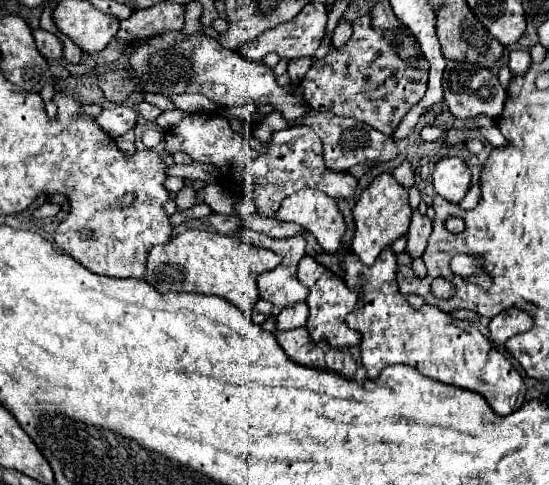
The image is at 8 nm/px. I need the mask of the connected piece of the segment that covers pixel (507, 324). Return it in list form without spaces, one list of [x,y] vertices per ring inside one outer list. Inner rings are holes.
[[[505,309],[501,315],[493,317],[491,323],[487,325],[489,329],[489,339],[495,345],[503,345],[509,337],[527,331],[533,325],[533,319],[519,309]]]

